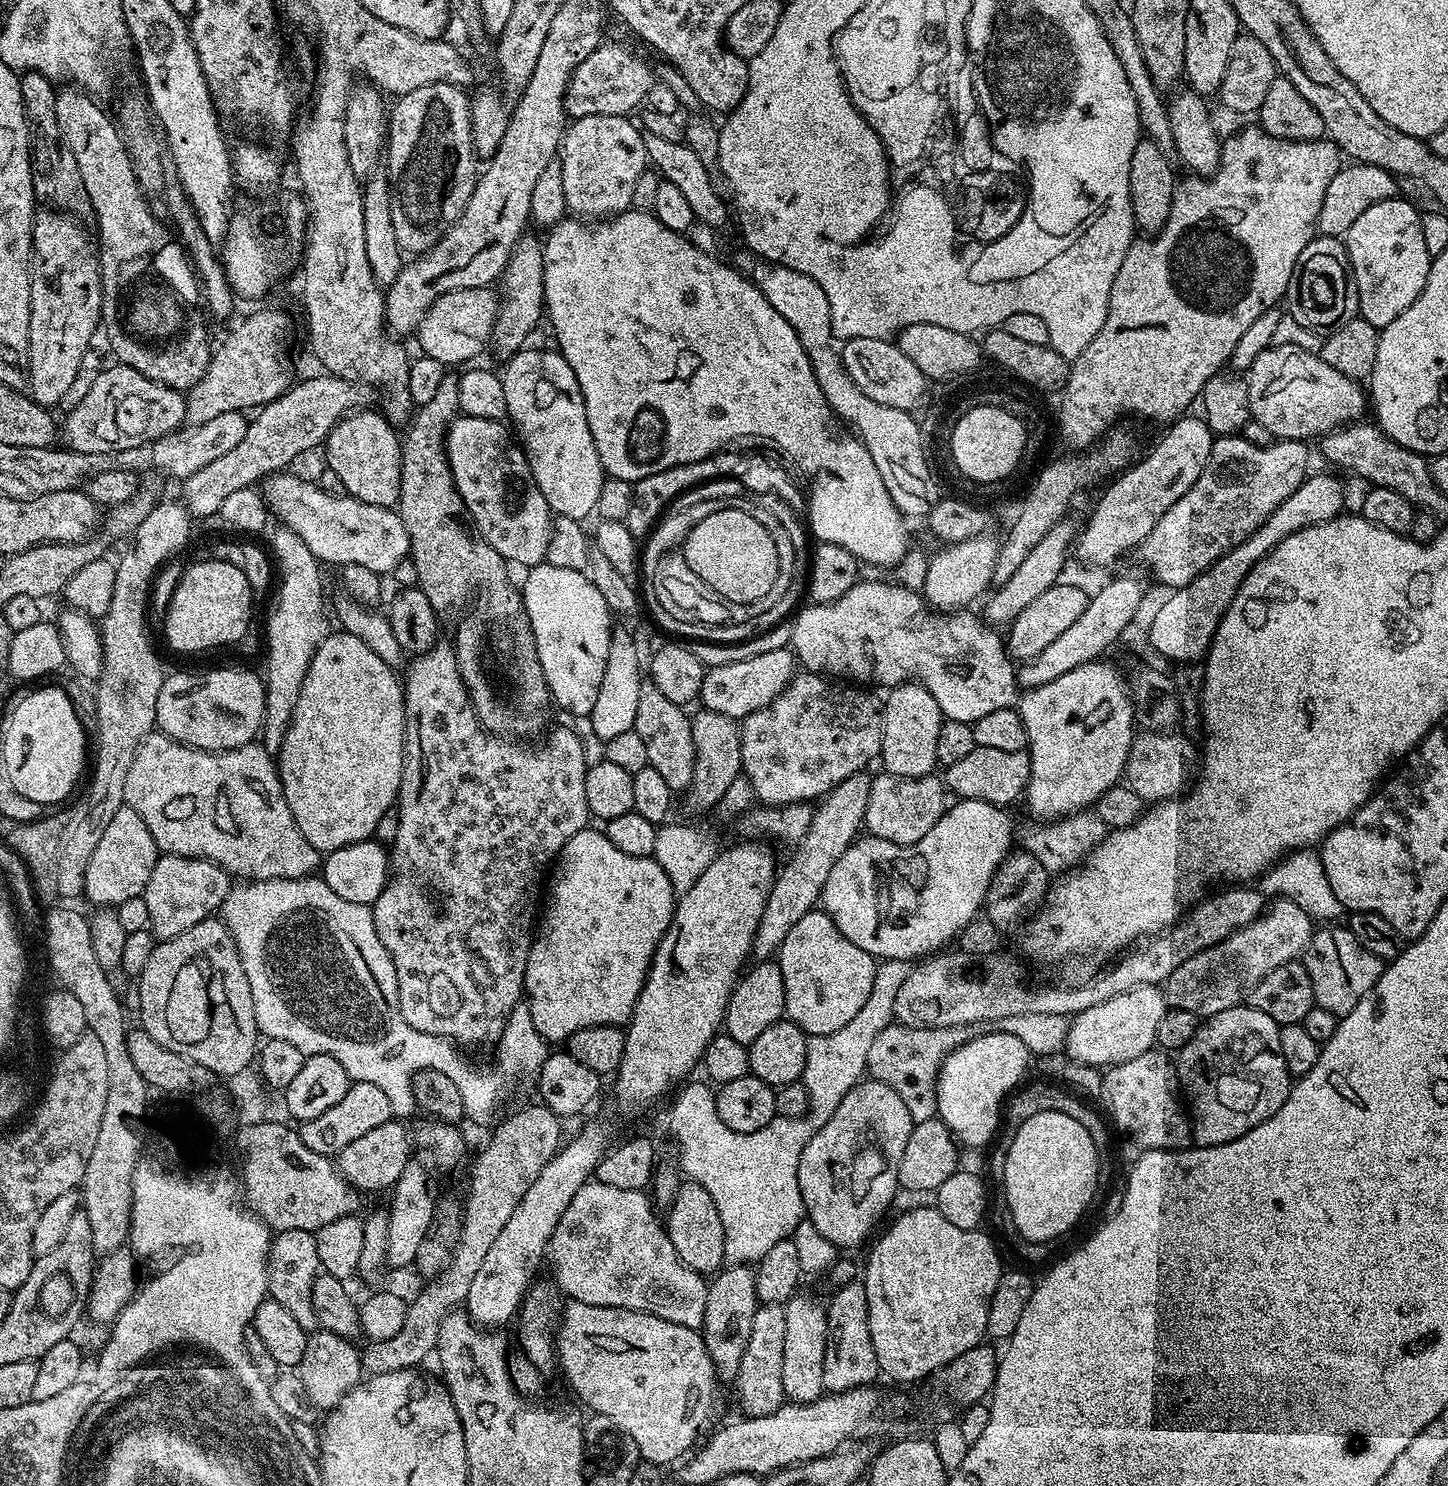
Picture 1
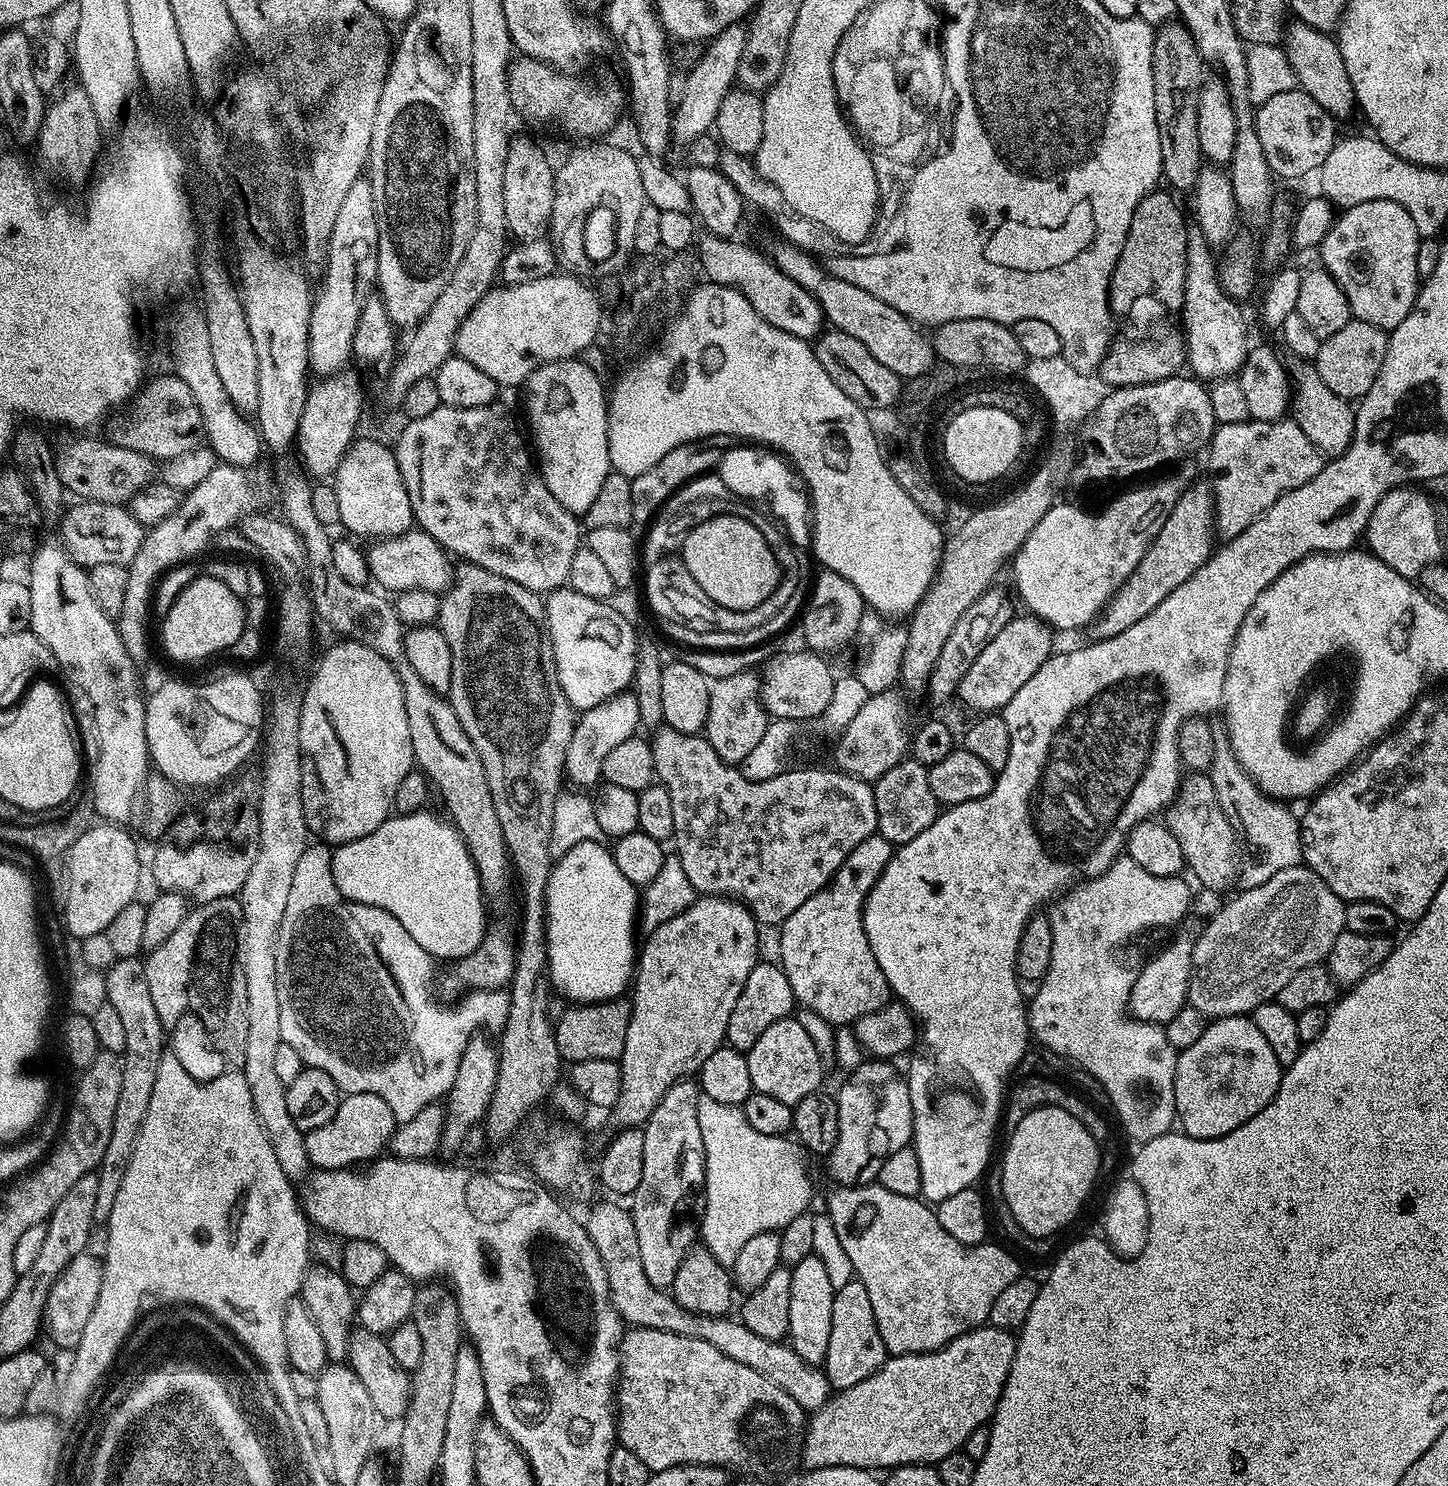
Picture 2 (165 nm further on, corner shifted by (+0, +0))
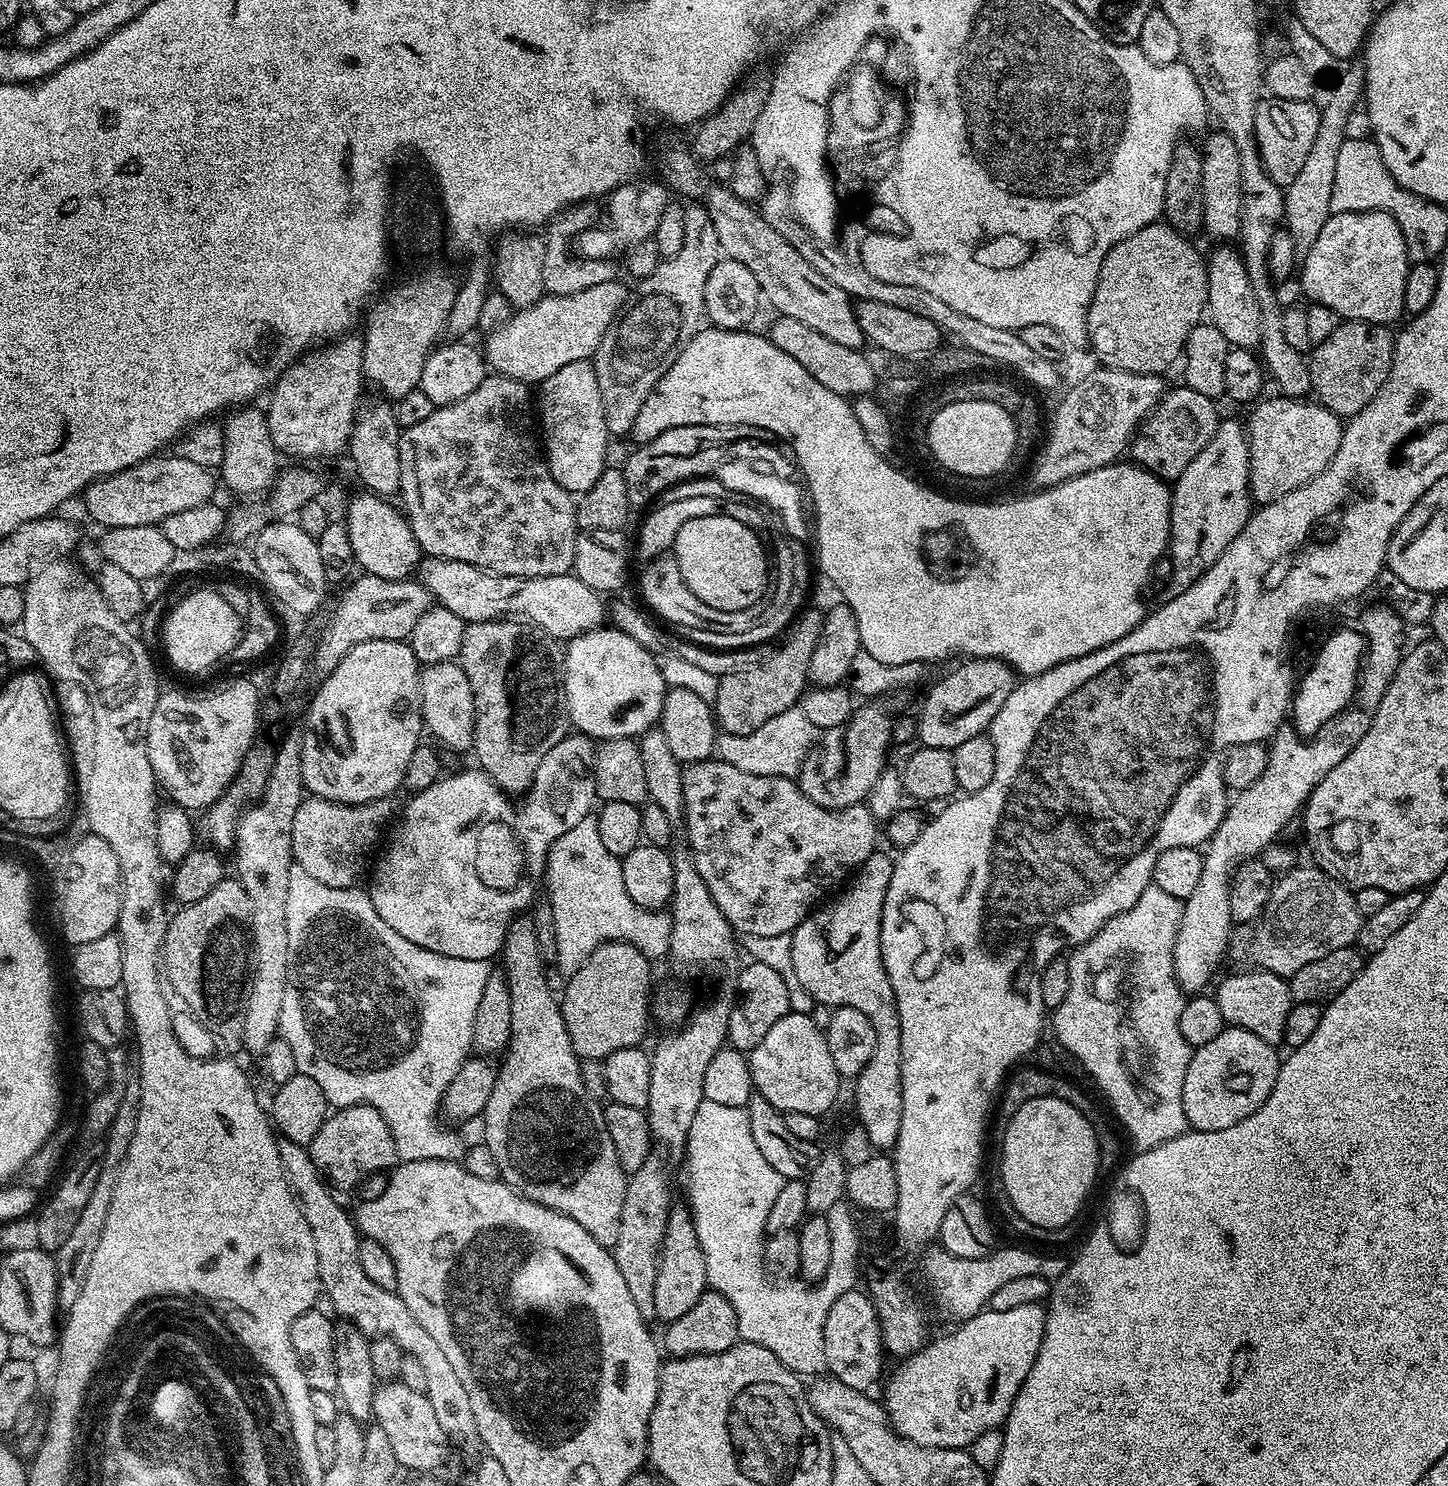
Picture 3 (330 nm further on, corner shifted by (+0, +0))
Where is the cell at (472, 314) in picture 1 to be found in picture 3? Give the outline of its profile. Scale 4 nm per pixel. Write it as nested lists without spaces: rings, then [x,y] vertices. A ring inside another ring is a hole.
[[[619,279],[602,282],[598,286],[590,286],[590,290],[578,290],[578,294],[573,296],[545,294],[536,304],[513,311],[508,321],[487,337],[488,345],[483,345],[487,367],[497,376],[521,380],[529,386],[540,386],[544,380],[561,370],[562,366],[579,360],[591,361],[598,350],[598,342],[602,342],[602,334],[606,334],[618,310],[629,299],[629,289],[624,289],[620,283]]]

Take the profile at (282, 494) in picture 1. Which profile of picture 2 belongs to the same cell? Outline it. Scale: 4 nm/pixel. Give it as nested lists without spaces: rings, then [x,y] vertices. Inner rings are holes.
[[[413,530],[385,540],[377,540],[367,549],[366,555],[372,580],[380,583],[379,587],[385,593],[430,590],[437,594],[443,594],[452,585],[454,564],[451,564],[453,561],[450,559],[449,553],[445,552],[444,547],[425,532]]]

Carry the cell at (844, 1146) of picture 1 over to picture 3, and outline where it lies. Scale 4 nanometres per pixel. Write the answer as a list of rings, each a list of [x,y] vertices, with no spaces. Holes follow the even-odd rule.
[[[883,850],[872,852],[870,858],[866,858],[866,862],[860,865],[855,875],[851,877],[847,885],[849,888],[833,904],[825,903],[809,911],[807,918],[797,926],[795,932],[791,933],[794,971],[815,1002],[828,1004],[833,1010],[837,1008],[858,1010],[861,1014],[866,1014],[866,1018],[870,1018],[870,1026],[874,1026],[876,1049],[870,1062],[866,1062],[864,1069],[854,1077],[854,1084],[856,1084],[856,1116],[860,1119],[857,1121],[859,1127],[864,1128],[866,1134],[870,1134],[870,1142],[876,1150],[895,1149],[898,1130],[902,1126],[902,1026],[896,995],[890,986],[890,978],[886,974],[880,949],[882,906],[886,902],[886,890],[890,886],[893,863],[893,857],[891,855],[888,857]]]

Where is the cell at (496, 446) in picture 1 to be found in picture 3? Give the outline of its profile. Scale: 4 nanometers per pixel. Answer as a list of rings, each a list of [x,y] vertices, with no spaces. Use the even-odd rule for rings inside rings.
[[[485,375],[484,381],[466,398],[453,404],[442,404],[436,407],[430,418],[418,422],[418,426],[403,429],[400,434],[400,483],[403,488],[402,508],[409,517],[436,516],[436,548],[435,551],[443,555],[445,560],[470,562],[474,566],[493,572],[495,576],[529,576],[542,578],[543,576],[567,576],[572,572],[574,562],[574,546],[576,545],[576,500],[573,493],[566,491],[551,476],[548,463],[542,455],[538,436],[532,433],[532,420],[534,424],[534,396],[530,393],[529,385],[521,380]]]

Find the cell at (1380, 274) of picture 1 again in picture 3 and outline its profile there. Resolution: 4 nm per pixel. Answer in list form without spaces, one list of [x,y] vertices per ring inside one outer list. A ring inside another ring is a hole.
[[[1333,212],[1319,231],[1310,254],[1302,261],[1298,280],[1300,276],[1300,288],[1309,296],[1307,299],[1311,303],[1334,310],[1344,320],[1392,326],[1395,325],[1395,320],[1406,312],[1403,294],[1409,267],[1408,247],[1402,238],[1402,230],[1388,212]]]

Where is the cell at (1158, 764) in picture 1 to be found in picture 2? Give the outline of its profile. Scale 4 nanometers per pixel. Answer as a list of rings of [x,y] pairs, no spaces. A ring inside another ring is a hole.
[[[1193,771],[1188,775],[1181,779],[1176,799],[1167,809],[1168,828],[1174,838],[1178,838],[1178,846],[1182,846],[1187,871],[1196,875],[1196,880],[1202,887],[1209,888],[1212,892],[1224,892],[1232,887],[1235,889],[1242,865],[1242,844],[1238,839],[1237,829],[1219,806],[1210,776],[1203,771]]]

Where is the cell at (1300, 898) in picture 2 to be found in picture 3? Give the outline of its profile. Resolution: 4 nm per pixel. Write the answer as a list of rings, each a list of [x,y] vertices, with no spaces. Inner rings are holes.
[[[1296,866],[1286,871],[1273,883],[1272,893],[1257,920],[1250,924],[1241,924],[1233,931],[1228,945],[1227,955],[1237,960],[1237,965],[1251,966],[1261,972],[1273,972],[1285,978],[1291,978],[1310,962],[1318,962],[1330,950],[1342,950],[1355,941],[1362,917],[1358,914],[1356,897],[1335,876],[1322,871],[1319,866],[1301,868]]]

